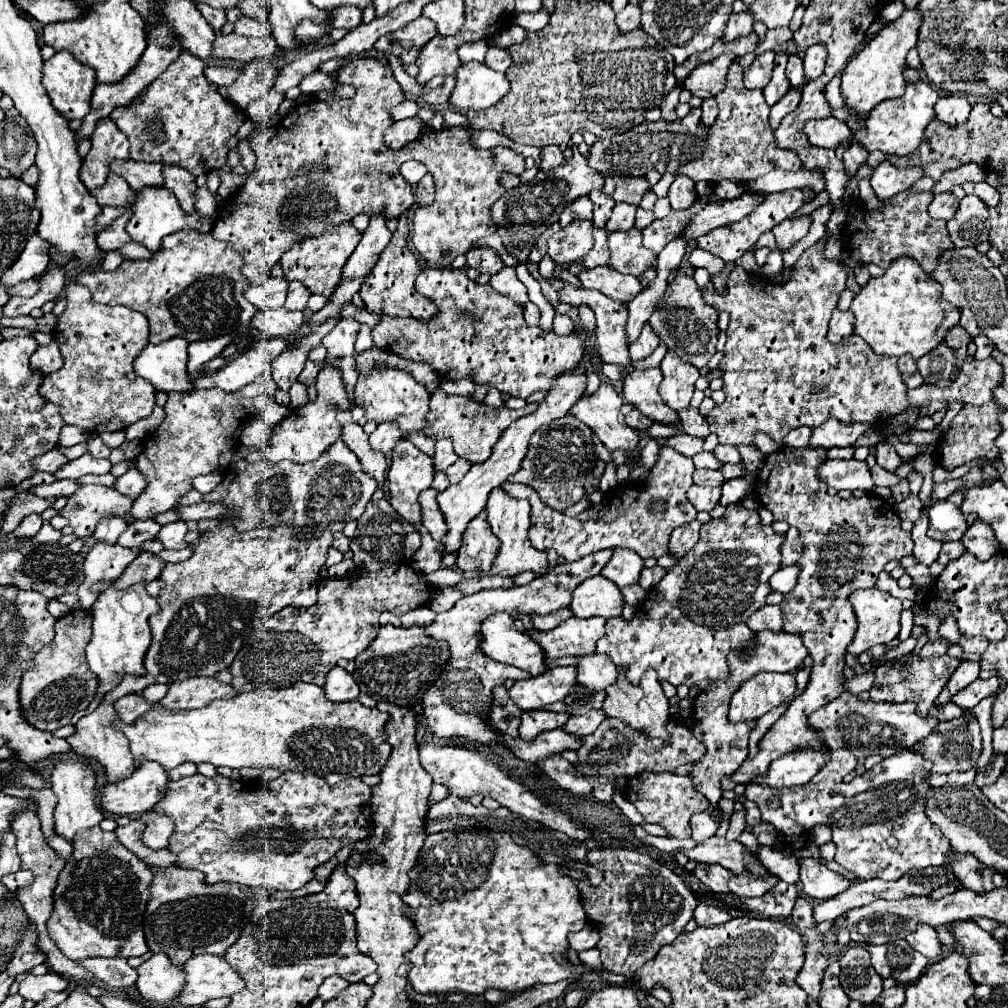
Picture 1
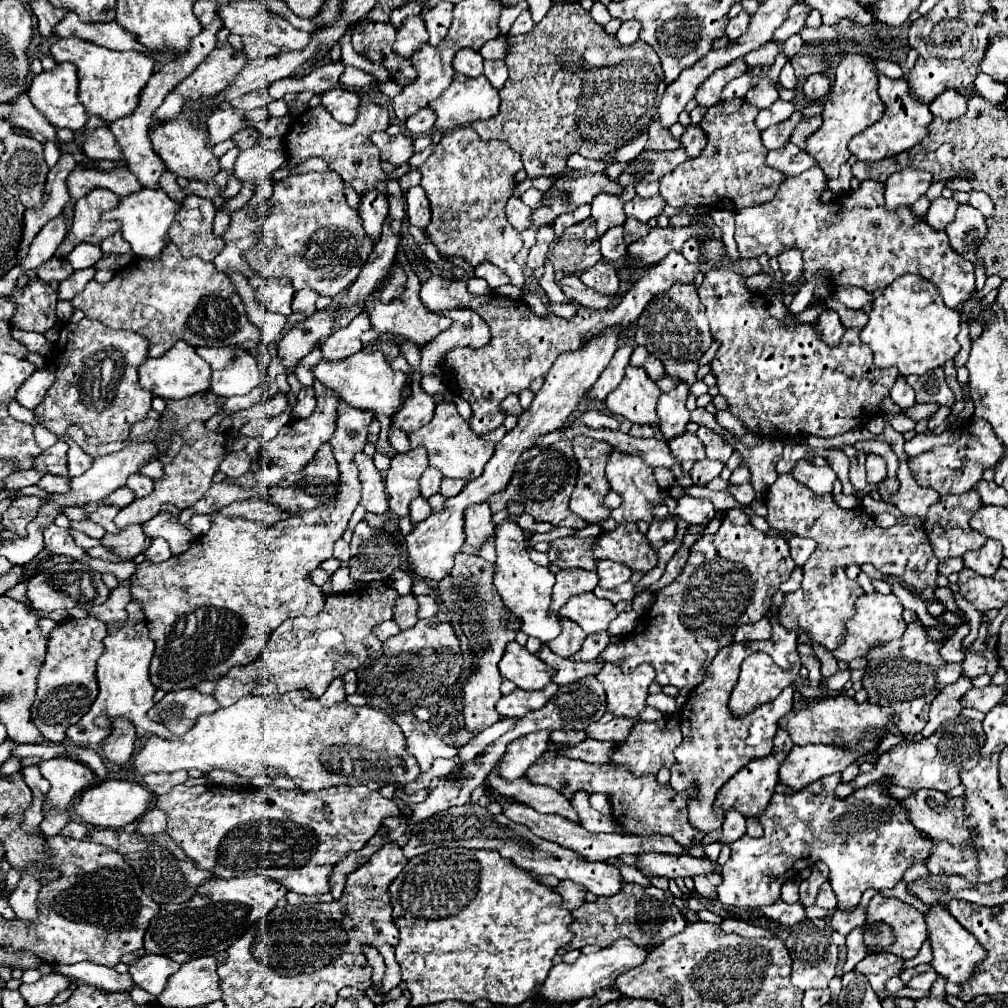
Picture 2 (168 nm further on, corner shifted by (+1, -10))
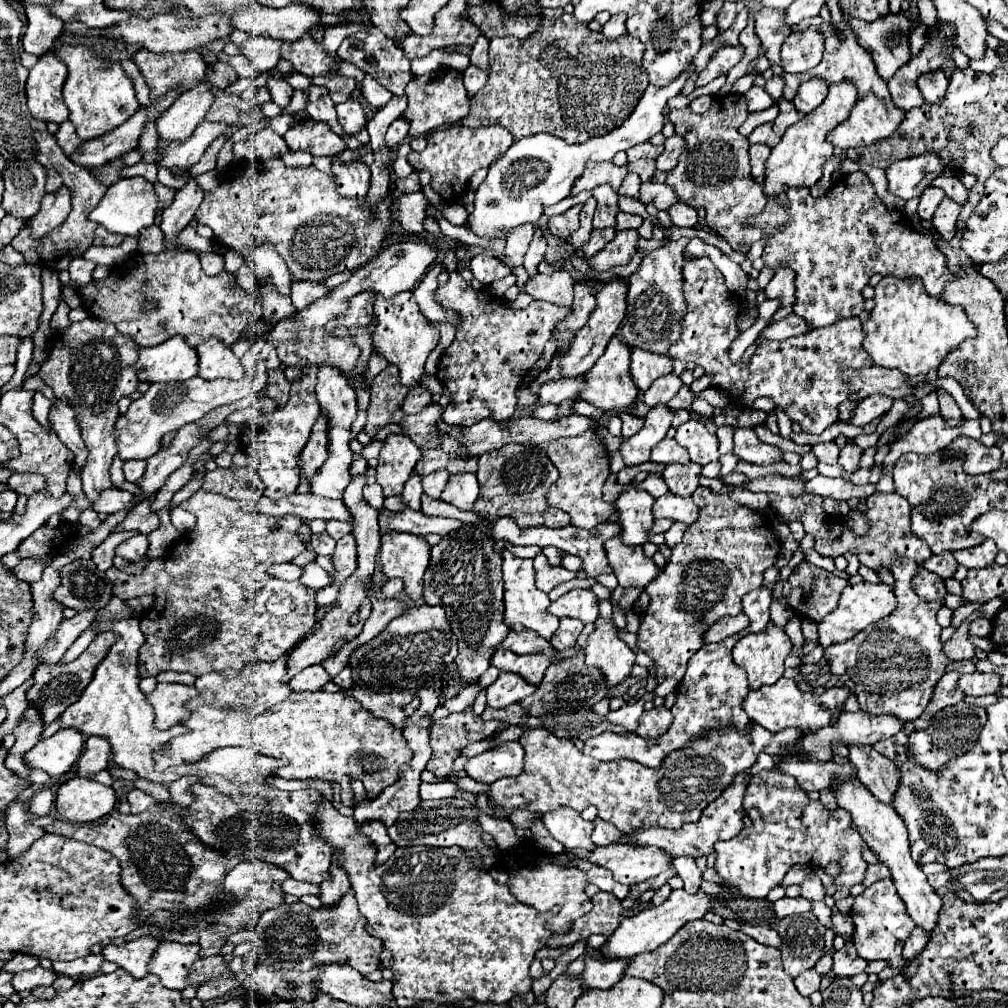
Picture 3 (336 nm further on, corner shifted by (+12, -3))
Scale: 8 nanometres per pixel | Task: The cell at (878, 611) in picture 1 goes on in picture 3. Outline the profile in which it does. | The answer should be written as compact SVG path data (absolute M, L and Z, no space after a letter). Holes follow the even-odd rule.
M860 582L860 584L848 584L838 600L836 610L832 610L826 618L822 618L822 622L818 624L818 640L820 646L826 648L834 642L842 642L848 640L852 636L856 636L860 630L864 630L868 624L892 614L896 610L896 598L890 586L878 582L878 584L870 584L870 582Z

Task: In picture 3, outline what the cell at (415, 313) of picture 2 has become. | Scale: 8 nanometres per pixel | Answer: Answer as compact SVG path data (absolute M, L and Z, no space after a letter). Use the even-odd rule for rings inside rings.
M402 292L396 294L394 298L376 298L374 300L374 314L378 318L376 330L374 330L374 350L388 360L388 364L398 366L400 370L400 382L408 388L414 388L422 374L424 374L424 364L430 352L436 348L440 340L440 332L428 324L428 320L420 314L418 304L414 302L412 292Z

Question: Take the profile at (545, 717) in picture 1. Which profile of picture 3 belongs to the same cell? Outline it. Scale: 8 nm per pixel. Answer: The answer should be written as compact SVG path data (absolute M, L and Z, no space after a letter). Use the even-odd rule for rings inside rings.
M504 742L494 750L486 750L464 764L466 774L482 784L492 784L498 778L514 778L522 772L524 750L520 742Z

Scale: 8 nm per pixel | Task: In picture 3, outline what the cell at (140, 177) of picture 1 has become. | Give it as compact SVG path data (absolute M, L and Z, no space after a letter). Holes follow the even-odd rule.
M46 170L46 192L56 192L62 188L62 178L56 170Z

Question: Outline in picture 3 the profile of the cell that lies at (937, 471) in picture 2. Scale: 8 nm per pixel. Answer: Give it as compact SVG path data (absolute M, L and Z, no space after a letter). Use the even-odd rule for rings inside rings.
M958 436L948 448L948 454L956 452L966 452L966 462L964 462L964 472L966 474L980 474L980 472L992 472L1002 466L1002 450L998 446L984 446L978 440L972 440L968 436Z

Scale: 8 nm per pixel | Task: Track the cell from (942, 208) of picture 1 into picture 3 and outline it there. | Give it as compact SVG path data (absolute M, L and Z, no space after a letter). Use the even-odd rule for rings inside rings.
M928 186L924 190L924 194L920 196L920 206L918 206L918 216L922 220L930 220L940 204L940 200L944 198L944 190L940 188L934 188L934 186Z

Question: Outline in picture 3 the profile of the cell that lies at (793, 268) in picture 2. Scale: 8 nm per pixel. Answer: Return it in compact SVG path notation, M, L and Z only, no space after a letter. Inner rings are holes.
M786 266L776 270L774 278L770 280L770 284L768 284L766 290L764 290L766 298L780 302L780 308L790 306L790 304L796 302L794 292L796 292L796 286L794 286L794 272L792 272L790 268L786 268Z

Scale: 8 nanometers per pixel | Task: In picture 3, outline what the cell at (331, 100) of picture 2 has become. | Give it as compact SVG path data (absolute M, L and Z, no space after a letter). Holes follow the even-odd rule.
M350 98L344 104L336 104L336 112L338 112L338 120L342 128L348 134L358 134L366 126L366 114L358 100Z

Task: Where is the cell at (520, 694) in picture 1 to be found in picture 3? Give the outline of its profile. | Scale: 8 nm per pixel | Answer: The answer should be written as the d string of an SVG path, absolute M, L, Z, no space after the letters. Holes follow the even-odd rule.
M500 672L498 680L488 686L488 706L490 708L506 708L508 704L520 702L522 698L530 696L536 686L528 684L514 672Z

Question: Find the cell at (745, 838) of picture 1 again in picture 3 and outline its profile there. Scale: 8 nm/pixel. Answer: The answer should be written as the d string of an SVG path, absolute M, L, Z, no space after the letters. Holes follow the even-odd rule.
M762 770L746 788L744 810L752 826L744 828L728 842L716 844L716 872L724 878L726 886L738 886L742 896L766 898L772 888L782 884L794 864L812 868L826 868L832 862L840 864L842 872L834 880L838 888L852 888L864 880L868 864L862 860L862 848L866 842L852 830L846 810L828 810L820 800L810 800L792 776Z

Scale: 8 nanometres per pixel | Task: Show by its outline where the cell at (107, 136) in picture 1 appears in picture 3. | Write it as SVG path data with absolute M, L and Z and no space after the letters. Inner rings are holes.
M62 122L54 136L56 136L56 142L64 150L66 156L76 152L76 148L82 144L82 140L76 136L76 130L74 130L74 126L70 122Z

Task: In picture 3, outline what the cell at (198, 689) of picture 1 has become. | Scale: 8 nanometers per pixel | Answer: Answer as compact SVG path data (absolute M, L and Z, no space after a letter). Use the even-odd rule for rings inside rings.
M158 684L156 690L146 696L154 708L154 726L158 730L168 730L170 726L188 718L188 710L184 708L184 704L194 696L198 696L194 686Z

